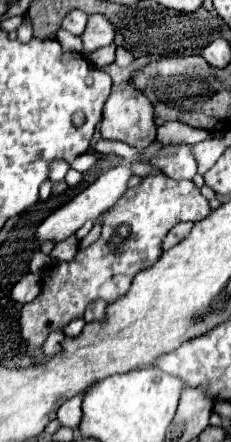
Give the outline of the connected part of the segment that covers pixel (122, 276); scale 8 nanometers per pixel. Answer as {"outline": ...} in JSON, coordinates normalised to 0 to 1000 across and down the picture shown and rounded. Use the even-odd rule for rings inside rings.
{"outline":[[[641,394],[641,398],[615,403],[615,412],[589,425],[554,425],[545,439],[528,443],[519,462],[494,466],[476,480],[459,480],[433,538],[407,552],[390,552],[364,570],[338,570],[338,579],[312,593],[225,602],[216,615],[190,620],[182,661],[165,665],[165,674],[95,692],[87,738],[95,738],[95,765],[113,774],[113,792],[121,796],[182,796],[173,783],[190,778],[199,760],[225,747],[268,747],[303,724],[355,719],[381,683],[398,683],[416,674],[442,674],[476,688],[502,674],[537,670],[545,656],[563,652],[589,615],[658,602],[693,584],[701,543],[727,529],[727,520],[745,511],[762,511],[771,502],[857,502],[900,480],[909,480],[900,452],[866,439],[866,425],[848,425],[831,407],[745,407],[710,394]]]}

